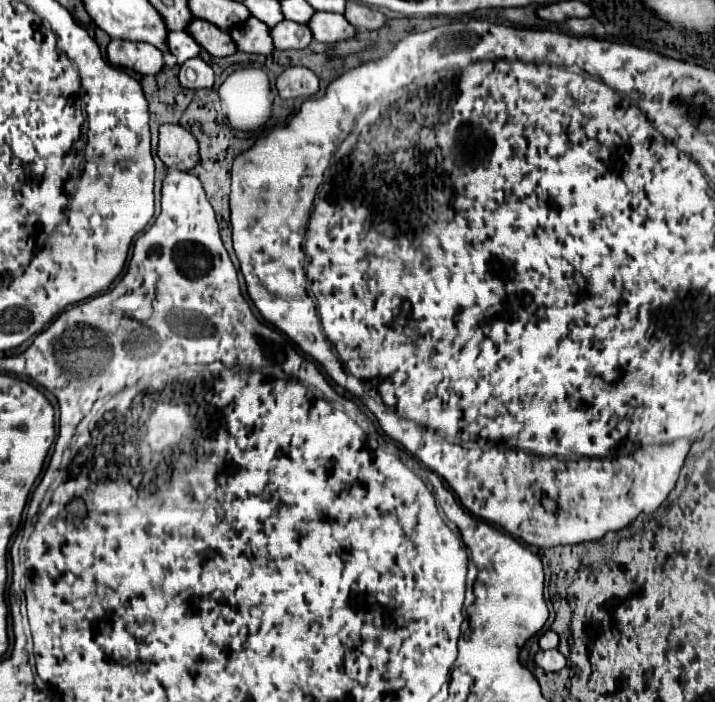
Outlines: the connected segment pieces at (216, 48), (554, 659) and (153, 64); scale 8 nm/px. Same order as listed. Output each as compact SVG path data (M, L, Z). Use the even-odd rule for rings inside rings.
M194 19L194 23L190 23L186 27L186 31L200 43L200 47L204 47L212 57L228 57L232 53L236 53L236 43L230 39L228 31L222 31L218 27L214 27L212 23L206 23L202 19Z
M540 651L536 653L534 661L544 669L544 671L560 671L566 667L566 659L560 651Z
M110 41L108 61L116 67L126 67L142 75L158 75L164 67L162 53L148 43Z

